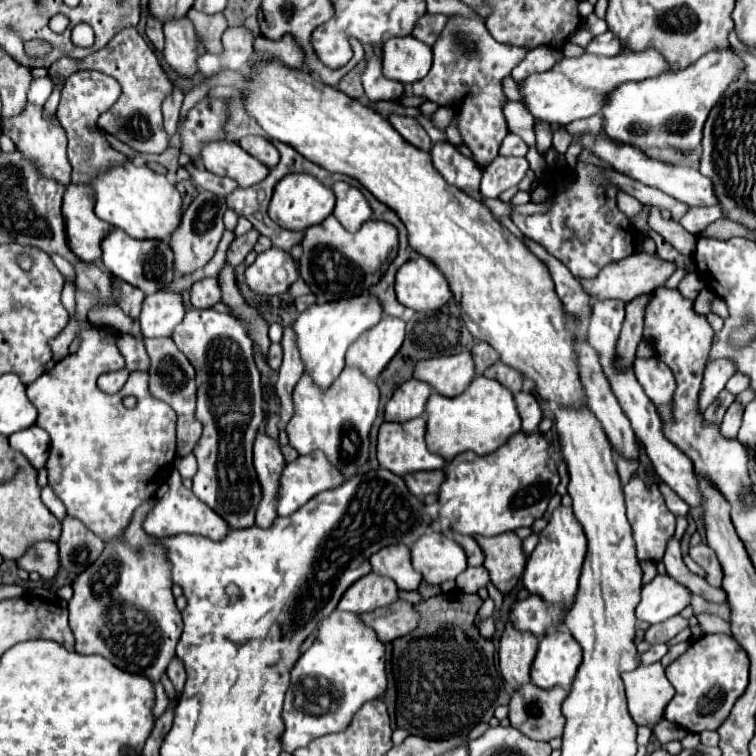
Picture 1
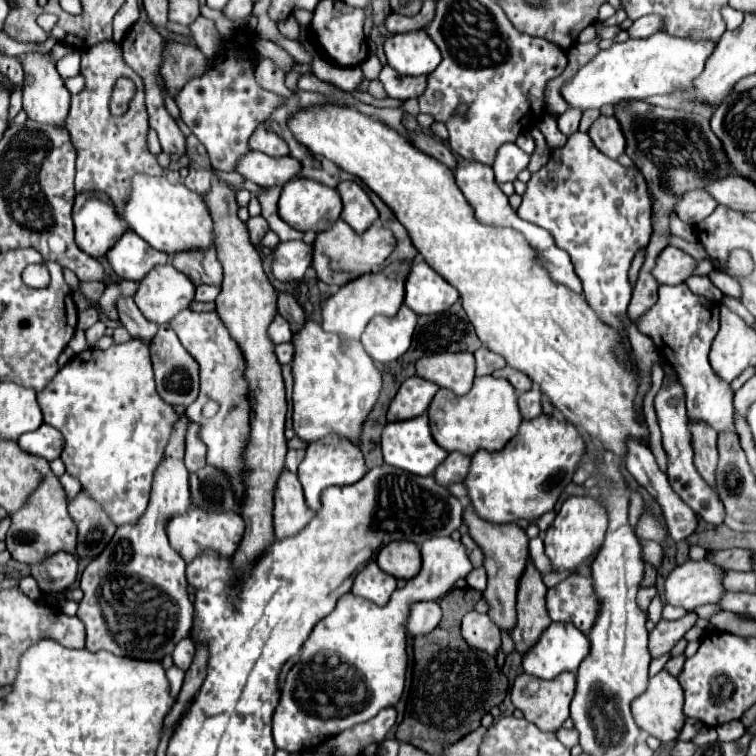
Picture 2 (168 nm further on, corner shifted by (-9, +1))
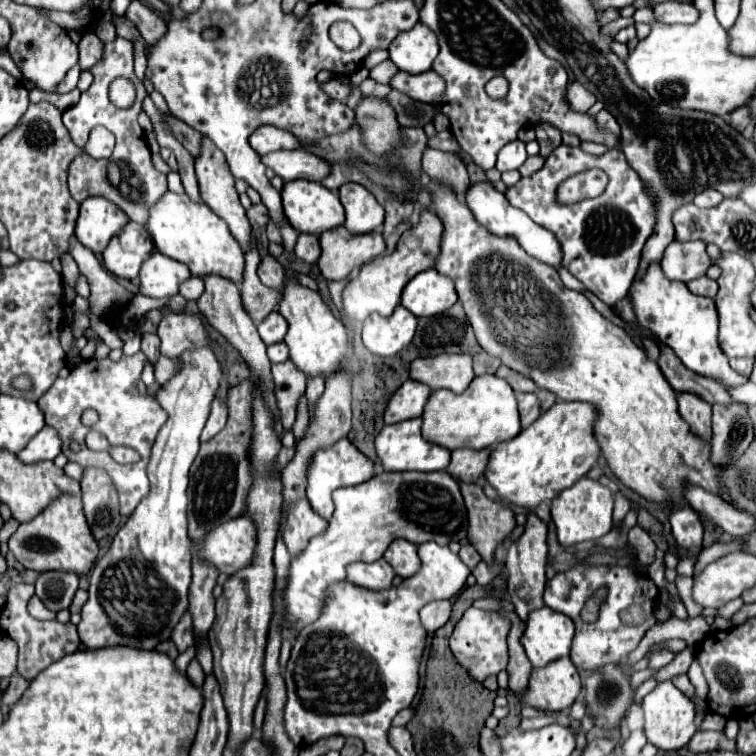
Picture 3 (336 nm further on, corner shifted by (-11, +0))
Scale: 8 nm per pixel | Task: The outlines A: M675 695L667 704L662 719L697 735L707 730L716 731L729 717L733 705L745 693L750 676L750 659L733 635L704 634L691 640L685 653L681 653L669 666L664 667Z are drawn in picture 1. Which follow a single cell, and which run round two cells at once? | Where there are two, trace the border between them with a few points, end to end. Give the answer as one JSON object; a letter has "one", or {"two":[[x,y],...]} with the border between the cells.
{"A":"one"}

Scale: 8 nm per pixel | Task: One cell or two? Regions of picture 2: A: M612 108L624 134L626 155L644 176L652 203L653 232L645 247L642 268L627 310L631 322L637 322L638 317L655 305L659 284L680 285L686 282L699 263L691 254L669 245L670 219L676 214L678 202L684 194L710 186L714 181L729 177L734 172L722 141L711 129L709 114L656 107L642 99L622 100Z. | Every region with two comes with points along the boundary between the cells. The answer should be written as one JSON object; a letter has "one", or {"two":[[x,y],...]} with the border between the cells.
{"A":{"two":[[669,245],[657,255],[655,265],[651,270],[655,280],[659,283]]}}

